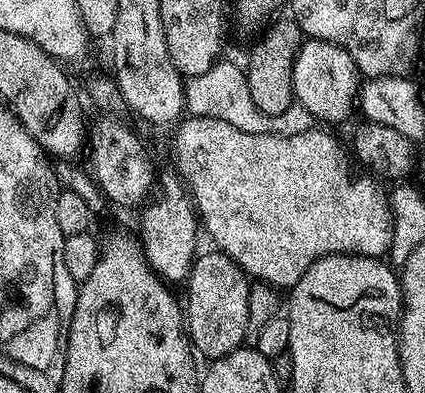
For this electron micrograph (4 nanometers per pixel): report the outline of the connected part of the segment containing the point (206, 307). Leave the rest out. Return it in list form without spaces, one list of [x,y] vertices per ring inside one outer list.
[[[201,252],[193,259],[193,267],[189,270],[187,279],[189,291],[185,294],[185,302],[183,298],[183,321],[187,327],[187,337],[192,349],[200,357],[202,354],[205,360],[222,358],[231,353],[232,350],[242,349],[243,343],[246,341],[245,333],[249,327],[249,321],[247,320],[247,296],[249,295],[251,279],[227,255],[220,252],[212,253],[205,254],[205,252]]]

